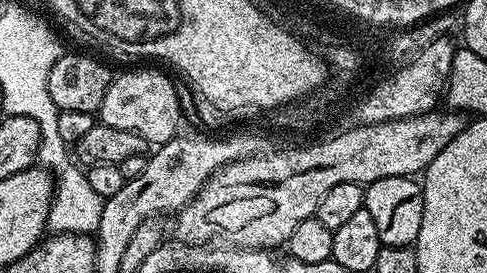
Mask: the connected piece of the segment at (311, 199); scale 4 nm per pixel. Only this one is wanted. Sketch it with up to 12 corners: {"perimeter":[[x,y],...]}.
{"perimeter":[[454,110],[217,169],[176,241],[275,250],[332,186],[418,177]]}

